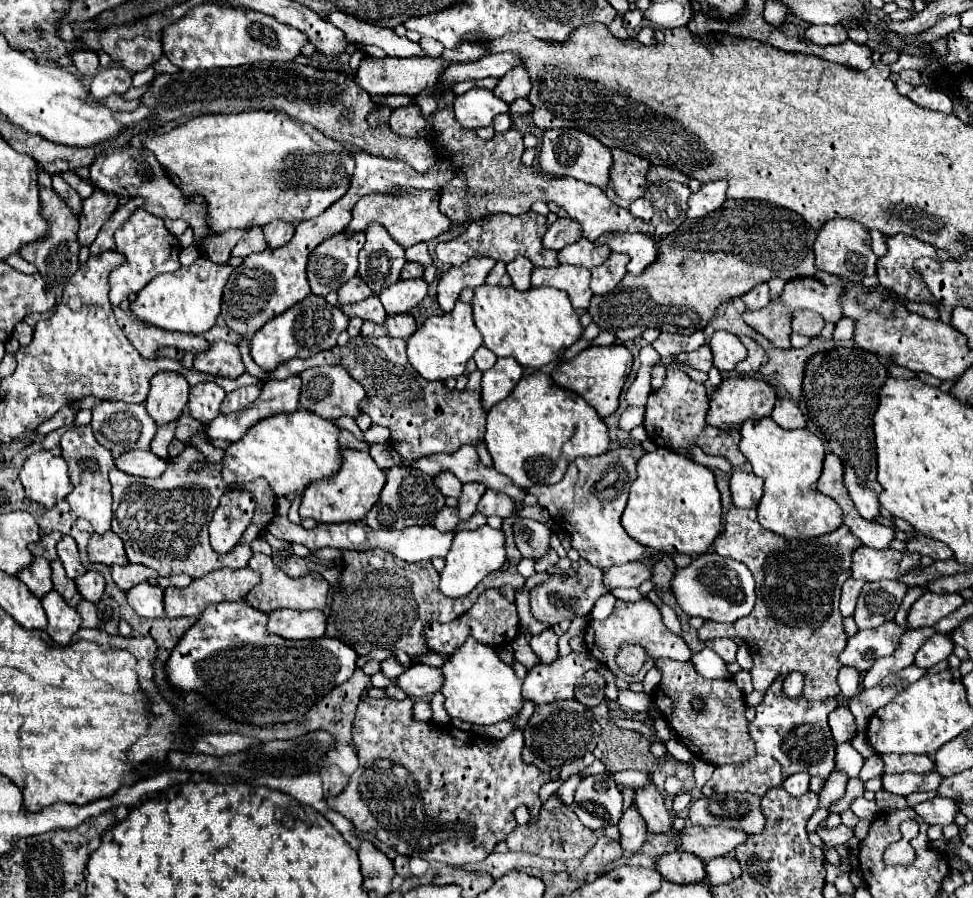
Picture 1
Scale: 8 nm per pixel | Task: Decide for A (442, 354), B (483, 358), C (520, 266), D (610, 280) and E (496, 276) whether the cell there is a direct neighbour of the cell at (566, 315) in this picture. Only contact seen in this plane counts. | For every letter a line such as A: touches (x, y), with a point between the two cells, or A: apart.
A: touches (475, 323)
B: touches (490, 350)
C: touches (519, 289)
D: apart
E: touches (496, 285)

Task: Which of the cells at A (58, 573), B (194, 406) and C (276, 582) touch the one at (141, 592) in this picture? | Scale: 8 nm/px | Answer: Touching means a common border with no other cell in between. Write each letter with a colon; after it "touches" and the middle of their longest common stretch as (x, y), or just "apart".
A: apart
B: apart
C: apart

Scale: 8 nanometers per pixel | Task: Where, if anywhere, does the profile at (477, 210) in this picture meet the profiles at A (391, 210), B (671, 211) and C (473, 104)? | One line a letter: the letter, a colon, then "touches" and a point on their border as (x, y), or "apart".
A: touches (443, 211)
B: touches (638, 217)
C: touches (460, 124)

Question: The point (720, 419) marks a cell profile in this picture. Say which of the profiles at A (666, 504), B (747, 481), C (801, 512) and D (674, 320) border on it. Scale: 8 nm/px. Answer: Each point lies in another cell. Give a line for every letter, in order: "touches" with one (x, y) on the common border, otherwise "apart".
A: apart
B: apart
C: touches (754, 419)
D: apart

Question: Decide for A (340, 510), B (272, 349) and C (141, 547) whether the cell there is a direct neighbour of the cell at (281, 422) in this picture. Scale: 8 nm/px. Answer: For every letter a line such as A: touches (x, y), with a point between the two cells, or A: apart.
A: touches (332, 474)
B: apart
C: touches (264, 479)

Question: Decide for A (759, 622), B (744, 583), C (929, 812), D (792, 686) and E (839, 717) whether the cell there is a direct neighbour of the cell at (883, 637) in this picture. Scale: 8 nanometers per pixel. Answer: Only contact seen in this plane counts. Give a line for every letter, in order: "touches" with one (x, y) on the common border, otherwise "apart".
A: touches (841, 652)
B: apart
C: apart
D: apart
E: apart

